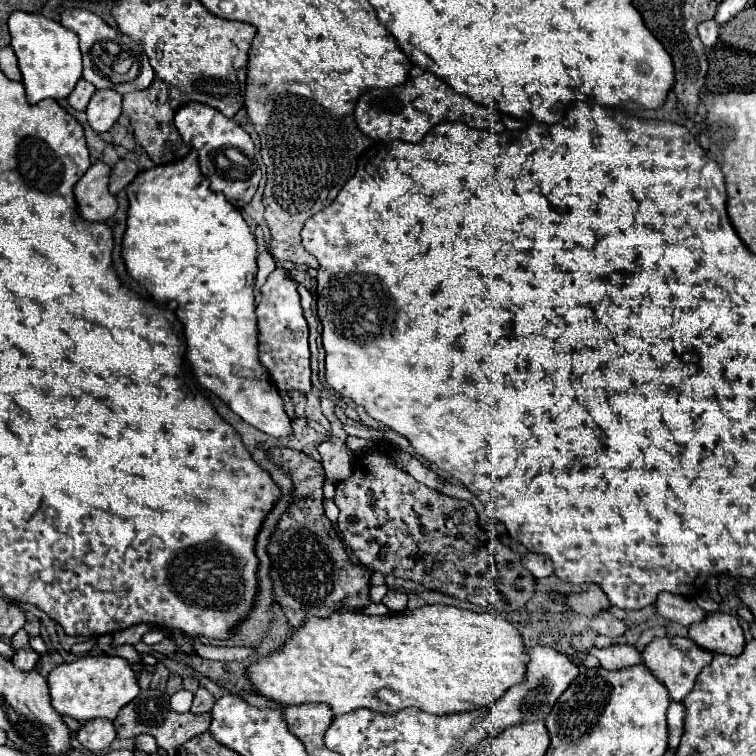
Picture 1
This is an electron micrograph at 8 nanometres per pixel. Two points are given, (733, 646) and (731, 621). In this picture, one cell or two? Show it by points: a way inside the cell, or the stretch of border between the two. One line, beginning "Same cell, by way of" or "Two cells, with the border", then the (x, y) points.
Same cell, by way of (727, 628)

